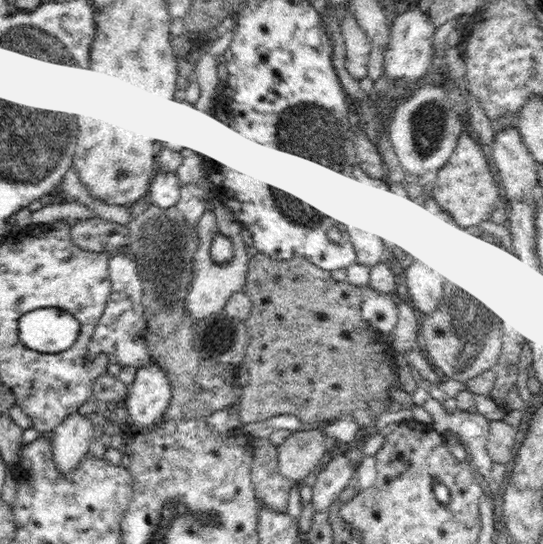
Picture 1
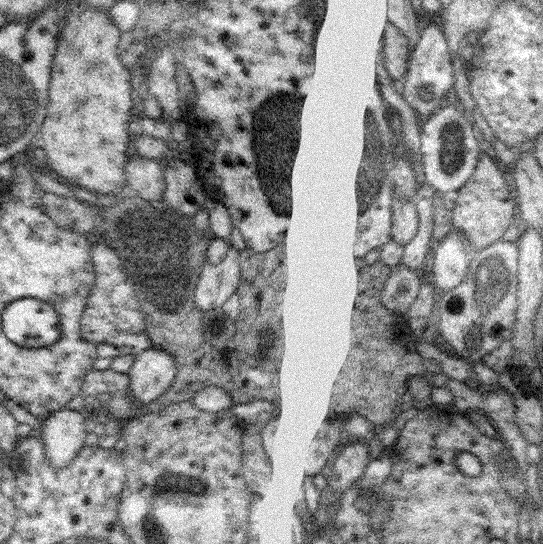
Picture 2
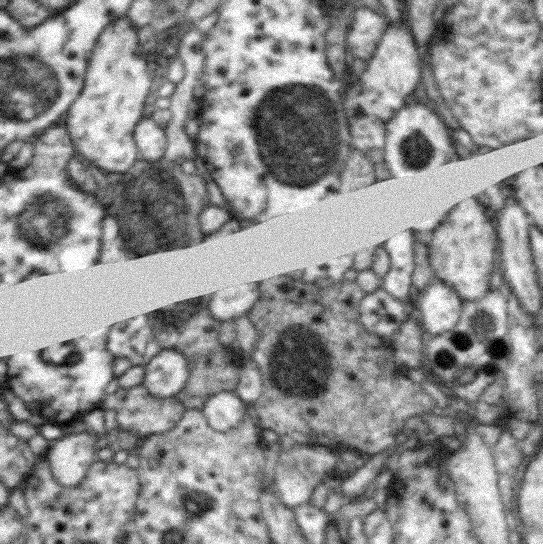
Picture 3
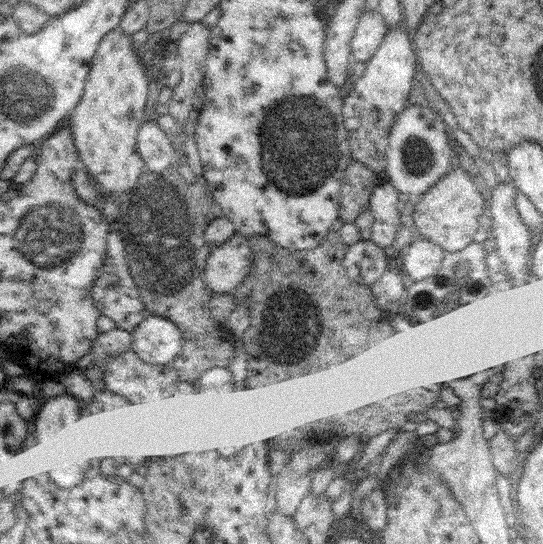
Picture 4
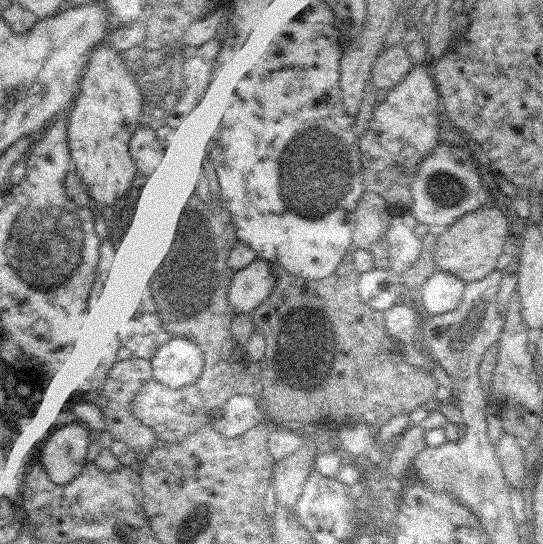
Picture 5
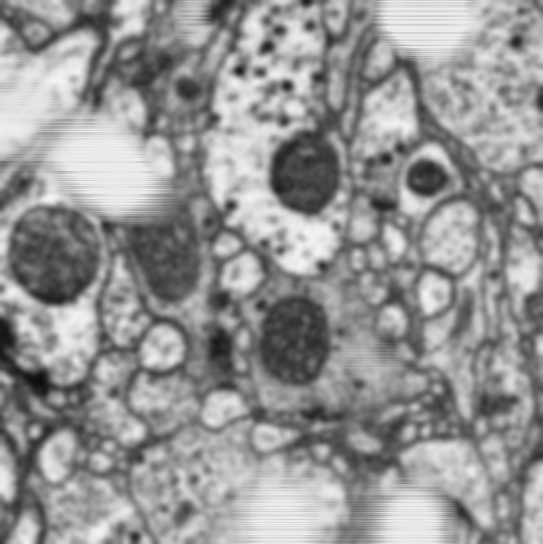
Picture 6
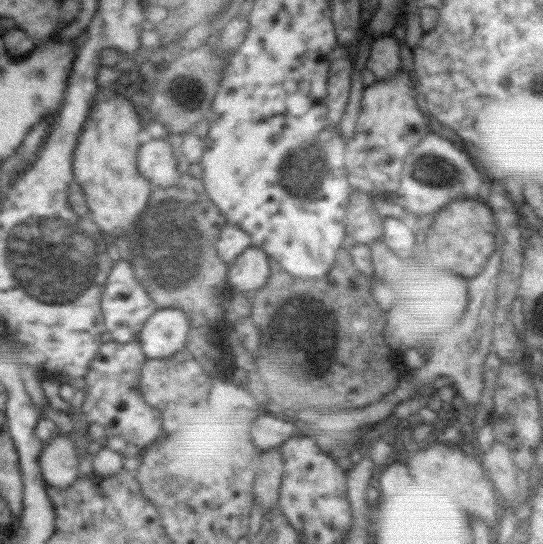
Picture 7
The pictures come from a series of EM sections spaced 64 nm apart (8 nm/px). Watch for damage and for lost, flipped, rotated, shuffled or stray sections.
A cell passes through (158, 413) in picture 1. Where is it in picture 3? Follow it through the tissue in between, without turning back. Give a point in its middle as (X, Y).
(166, 374)

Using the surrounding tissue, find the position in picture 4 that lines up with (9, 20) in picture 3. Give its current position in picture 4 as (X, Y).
(10, 24)

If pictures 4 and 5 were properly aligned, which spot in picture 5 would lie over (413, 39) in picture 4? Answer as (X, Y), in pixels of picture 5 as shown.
(438, 73)

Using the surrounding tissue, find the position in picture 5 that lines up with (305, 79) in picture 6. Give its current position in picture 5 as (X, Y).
(316, 86)

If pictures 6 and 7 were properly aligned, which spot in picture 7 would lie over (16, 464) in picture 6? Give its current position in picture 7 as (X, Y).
(23, 463)

